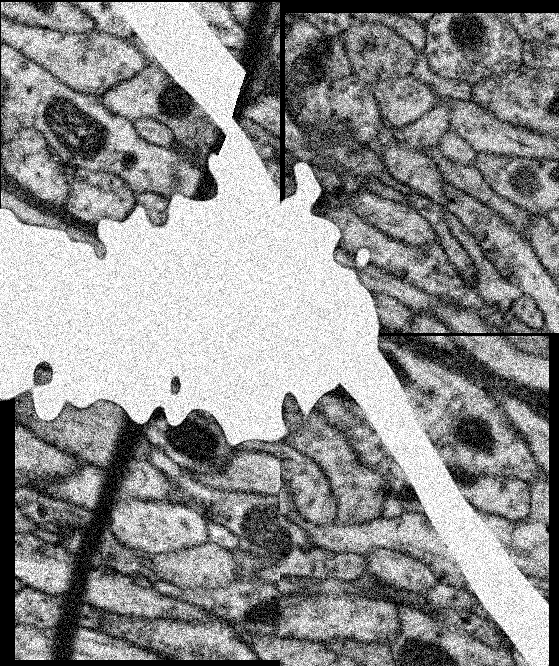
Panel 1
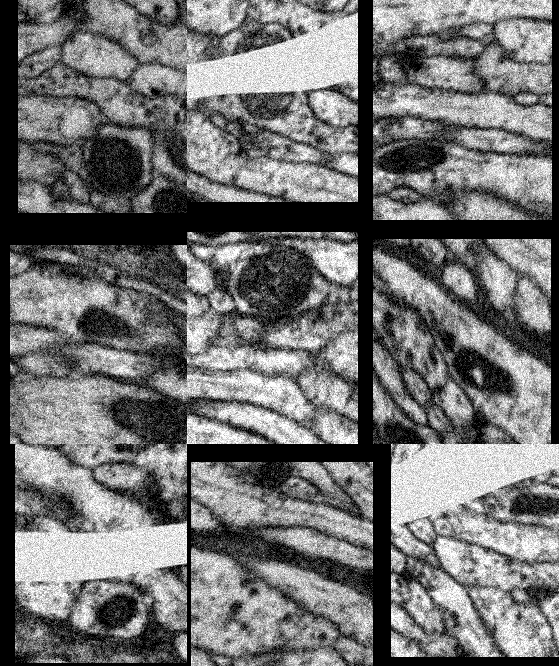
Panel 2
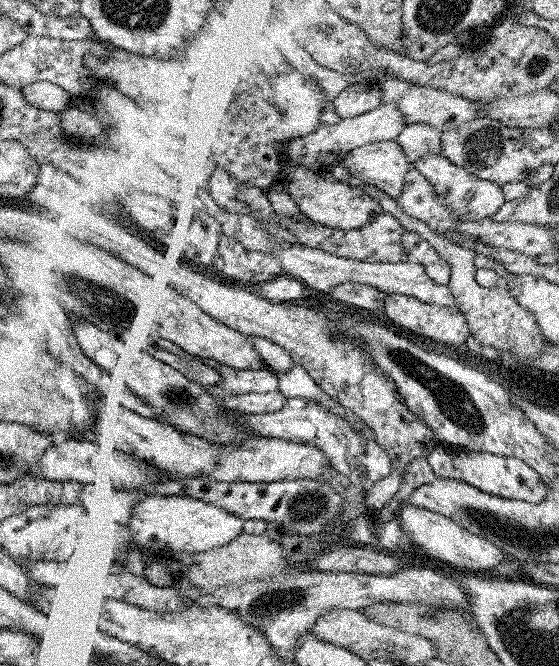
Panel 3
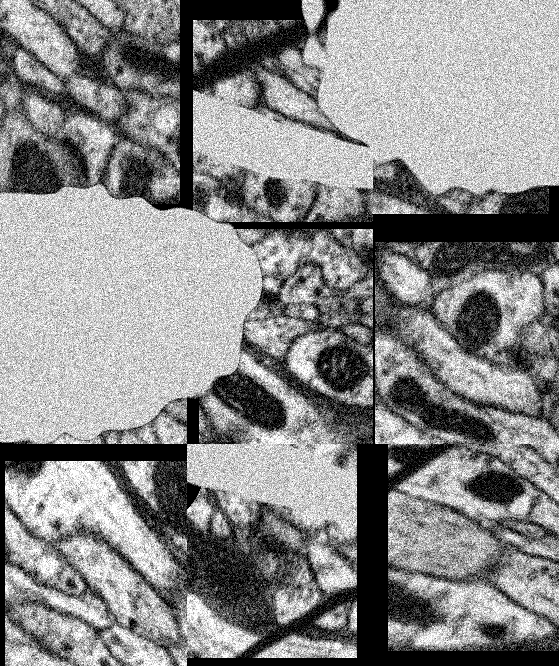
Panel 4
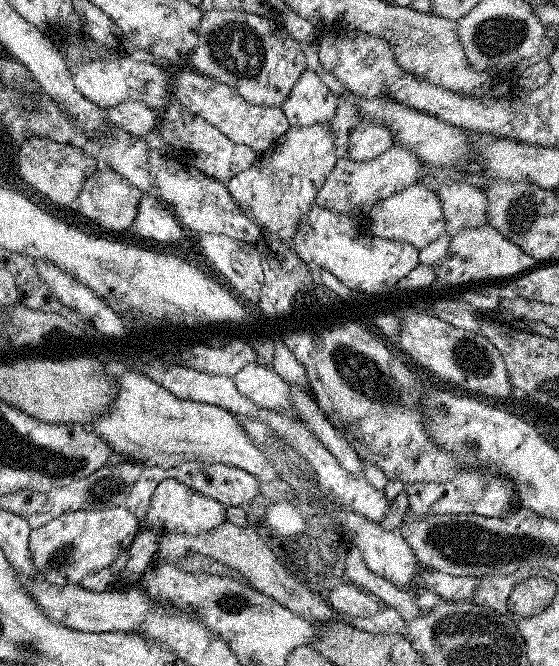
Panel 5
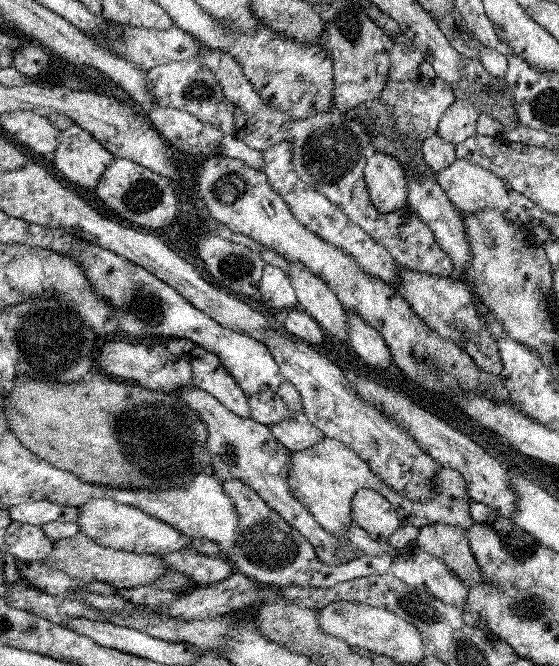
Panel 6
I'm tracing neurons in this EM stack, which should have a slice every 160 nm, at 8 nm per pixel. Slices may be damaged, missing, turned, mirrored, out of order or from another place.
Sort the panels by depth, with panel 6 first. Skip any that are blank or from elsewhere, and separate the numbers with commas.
6, 2, 1, 3, 5, 4

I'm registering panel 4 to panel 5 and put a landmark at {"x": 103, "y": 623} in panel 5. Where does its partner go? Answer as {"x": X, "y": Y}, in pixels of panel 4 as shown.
{"x": 535, "y": 409}

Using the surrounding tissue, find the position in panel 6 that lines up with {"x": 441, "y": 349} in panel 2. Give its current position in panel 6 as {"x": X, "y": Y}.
{"x": 282, "y": 370}

